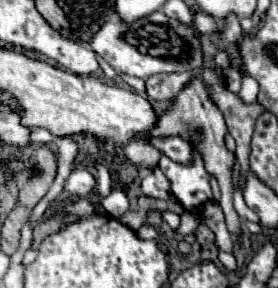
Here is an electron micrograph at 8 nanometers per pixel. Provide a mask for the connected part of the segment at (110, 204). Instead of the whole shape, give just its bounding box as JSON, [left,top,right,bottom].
[99,190,129,218]

